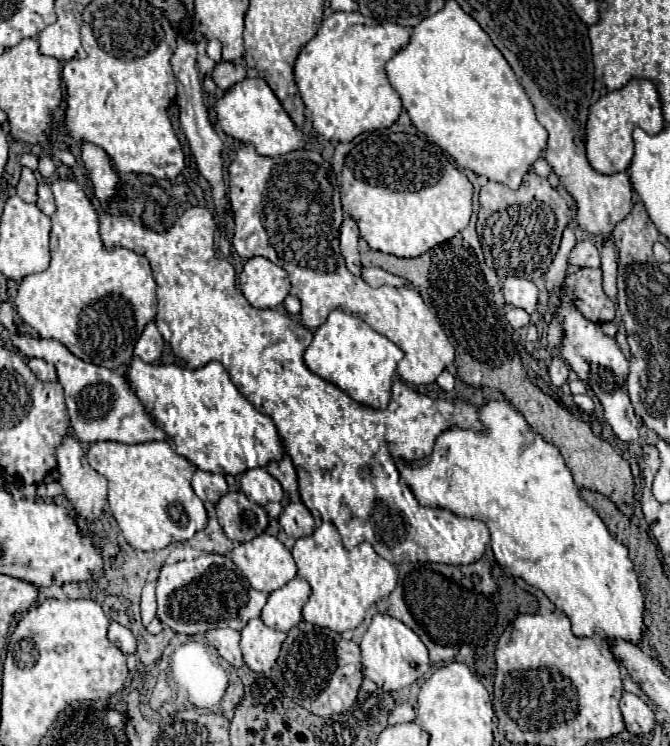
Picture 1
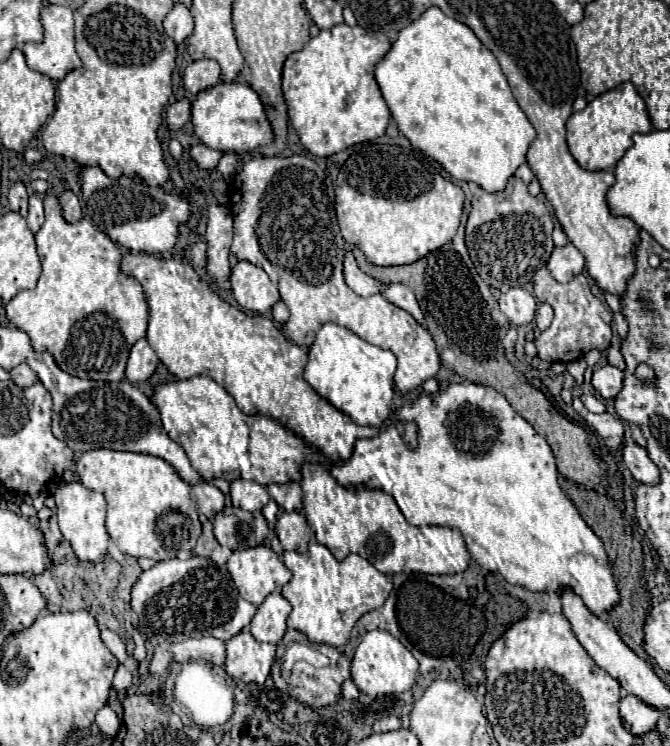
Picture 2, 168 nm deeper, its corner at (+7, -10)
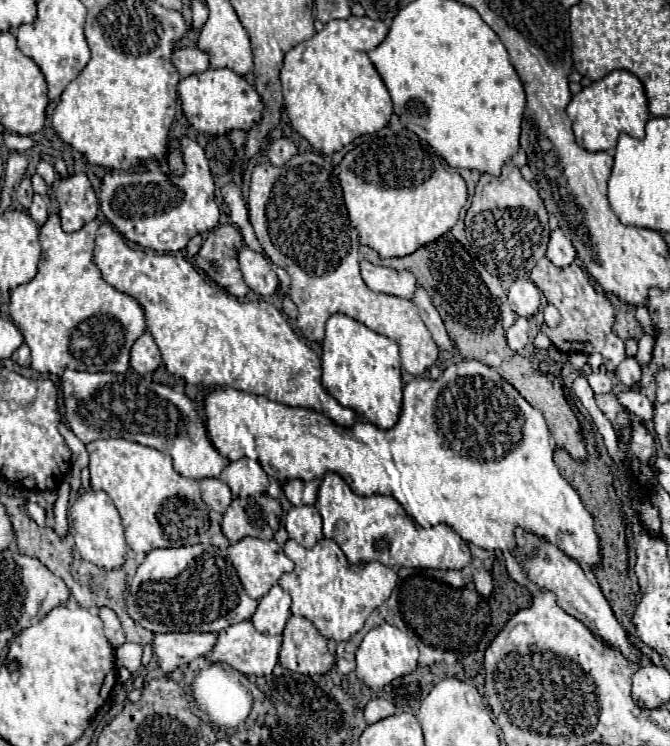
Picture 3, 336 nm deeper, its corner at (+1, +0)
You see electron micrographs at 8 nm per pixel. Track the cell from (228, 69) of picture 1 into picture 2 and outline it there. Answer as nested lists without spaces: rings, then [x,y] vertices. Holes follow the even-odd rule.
[[[202,59],[202,61],[194,61],[186,67],[184,71],[184,87],[190,95],[196,95],[208,87],[214,87],[216,83],[220,83],[220,65],[212,59]]]

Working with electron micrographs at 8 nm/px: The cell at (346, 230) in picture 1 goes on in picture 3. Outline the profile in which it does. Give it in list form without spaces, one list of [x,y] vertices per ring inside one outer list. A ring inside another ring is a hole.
[[[360,261],[360,273],[362,273],[364,283],[372,291],[378,291],[378,293],[410,299],[416,289],[416,277],[410,271],[386,269],[380,265],[372,265],[368,261]]]

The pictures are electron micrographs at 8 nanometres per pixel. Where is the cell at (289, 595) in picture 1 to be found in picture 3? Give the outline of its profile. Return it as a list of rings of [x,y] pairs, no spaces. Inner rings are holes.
[[[274,585],[260,599],[258,609],[250,621],[260,633],[282,635],[288,617],[290,617],[290,595],[280,585]]]

